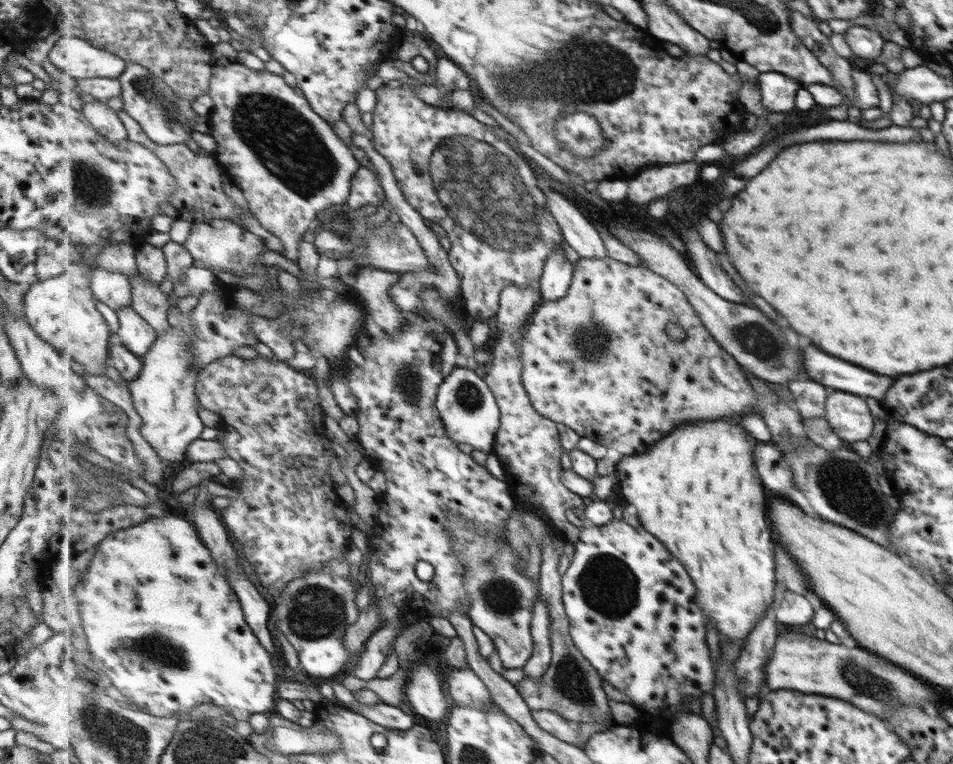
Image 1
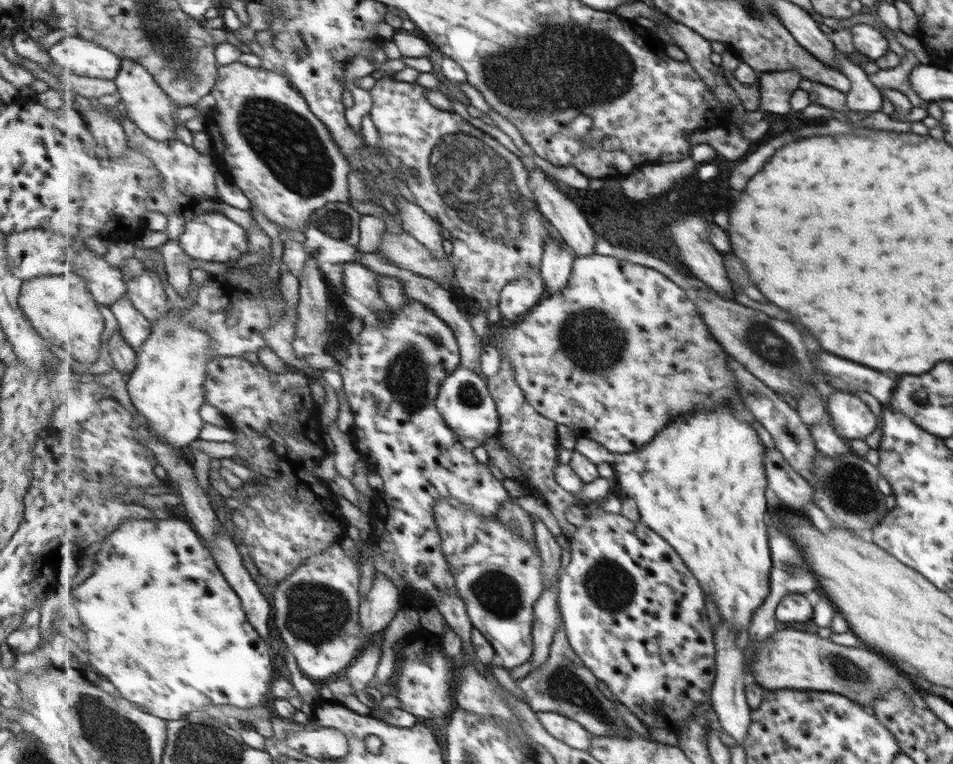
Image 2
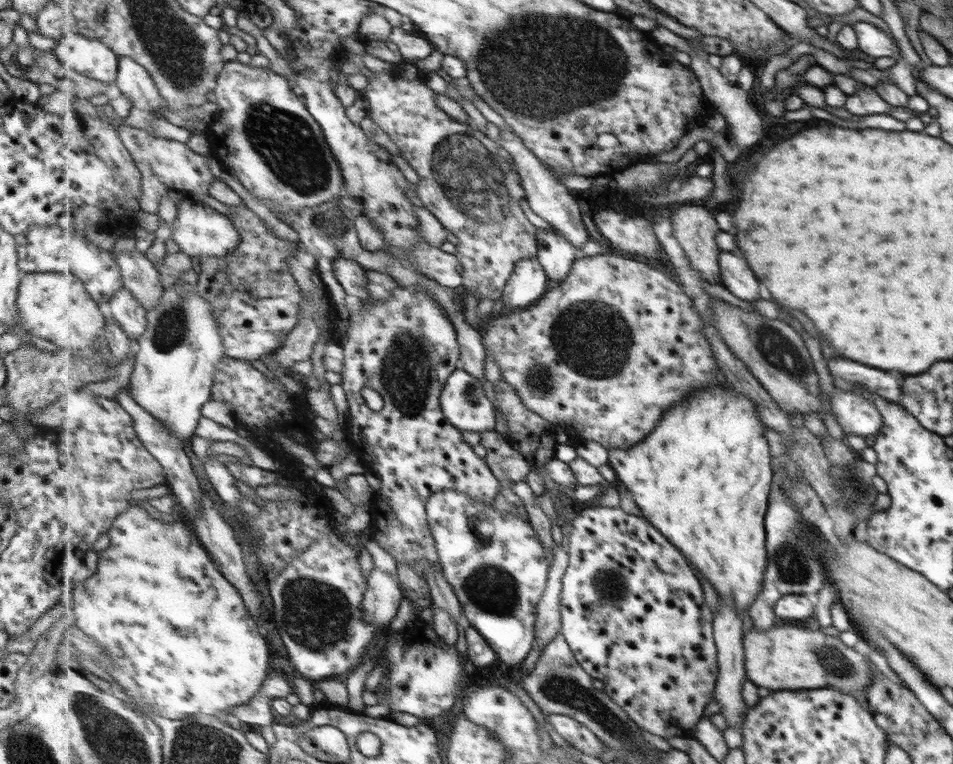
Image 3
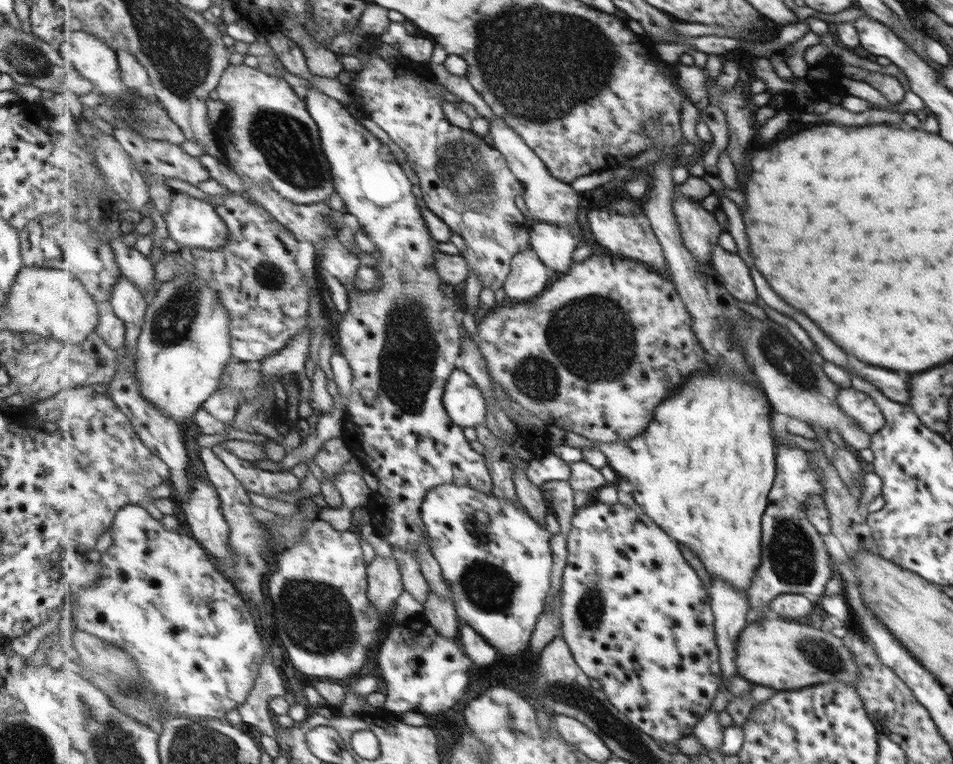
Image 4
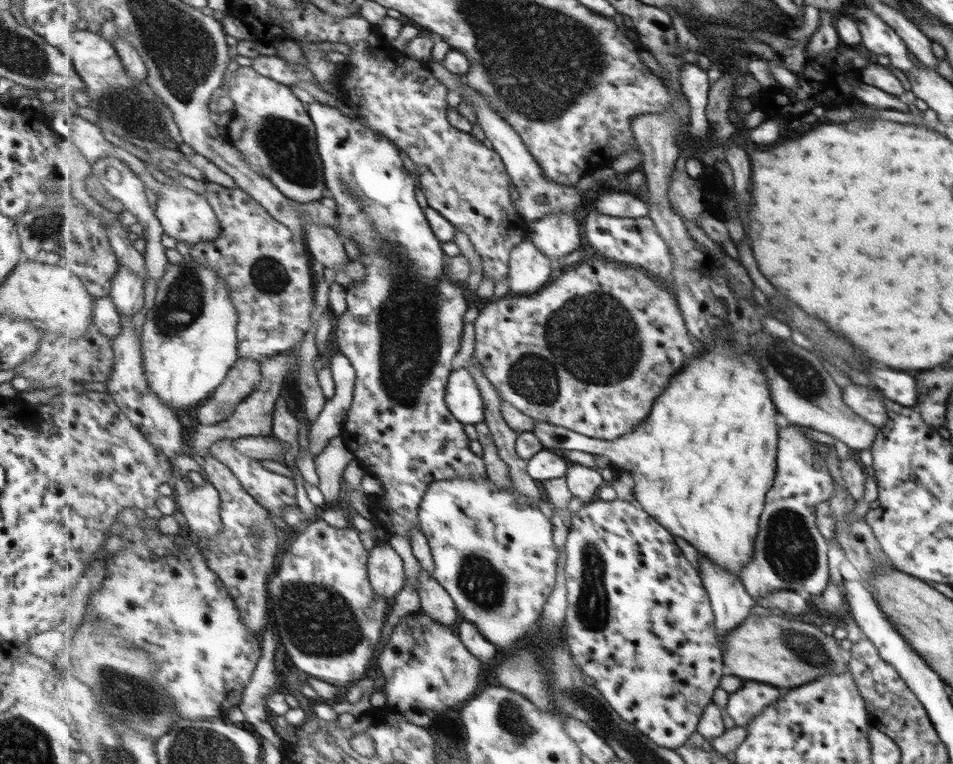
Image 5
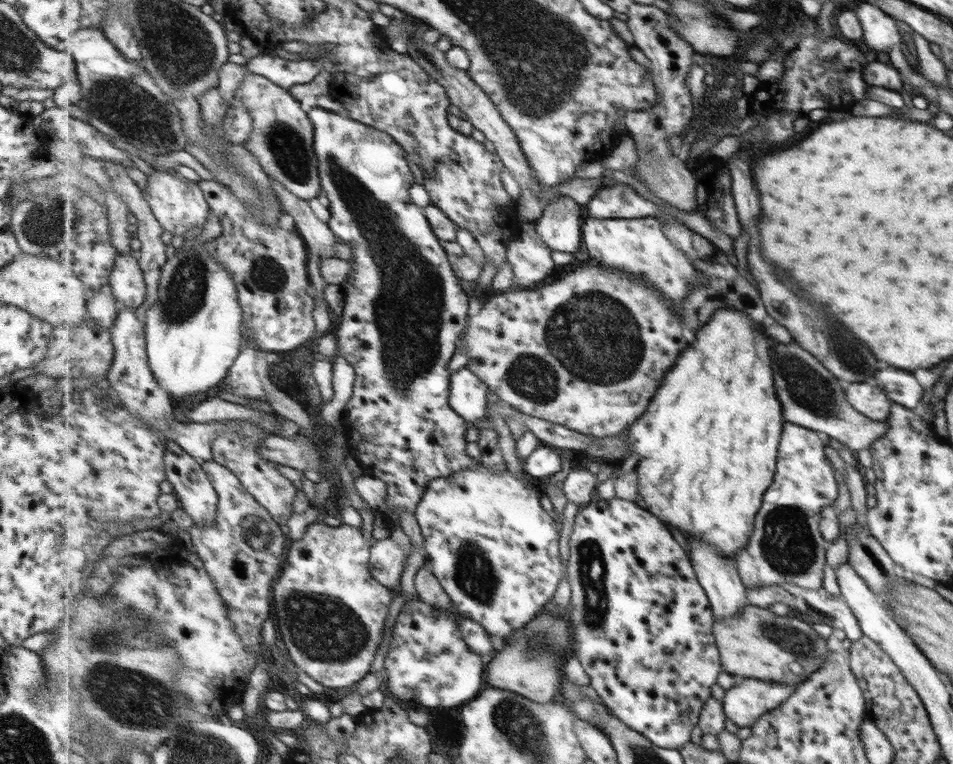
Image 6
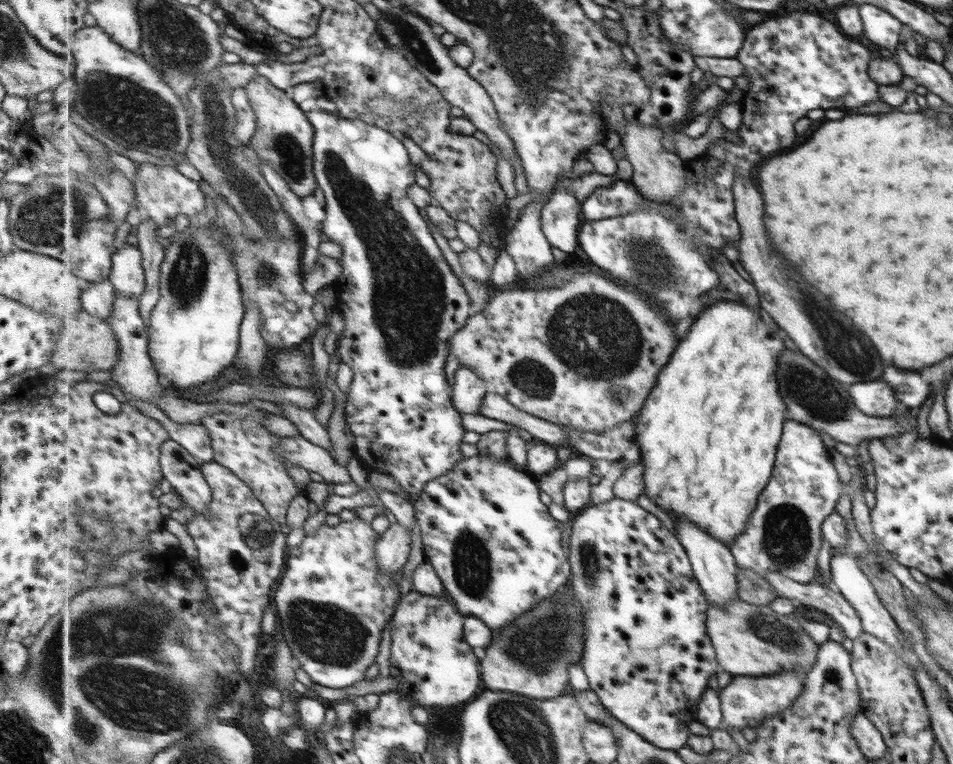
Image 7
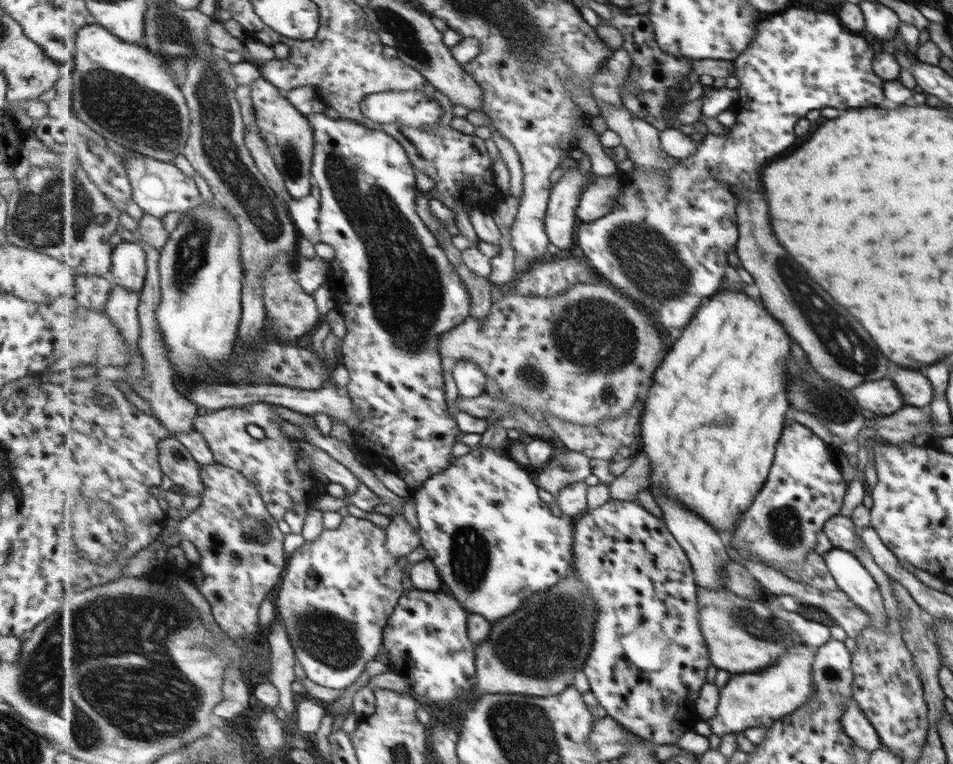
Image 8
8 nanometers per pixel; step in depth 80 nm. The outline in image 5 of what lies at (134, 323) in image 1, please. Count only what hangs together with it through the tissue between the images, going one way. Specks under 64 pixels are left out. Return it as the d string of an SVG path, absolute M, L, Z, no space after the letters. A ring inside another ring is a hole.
M120 265L118 273L112 280L110 296L122 315L135 316L145 306L144 279L137 276L130 268Z

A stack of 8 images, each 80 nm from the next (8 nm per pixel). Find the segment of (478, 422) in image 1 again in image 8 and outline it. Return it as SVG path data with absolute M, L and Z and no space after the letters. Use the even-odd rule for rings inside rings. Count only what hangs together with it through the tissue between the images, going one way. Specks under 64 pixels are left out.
M459 360L452 369L458 388L458 397L475 399L488 391L487 375L478 364L470 360Z

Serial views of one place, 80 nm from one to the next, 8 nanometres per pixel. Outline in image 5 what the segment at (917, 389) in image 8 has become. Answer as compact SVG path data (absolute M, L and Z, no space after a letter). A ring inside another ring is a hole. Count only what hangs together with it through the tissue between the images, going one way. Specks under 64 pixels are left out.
M869 366L867 376L873 380L873 384L883 392L885 398L903 404L913 406L915 404L915 382L909 374L895 372L889 368L873 368Z

